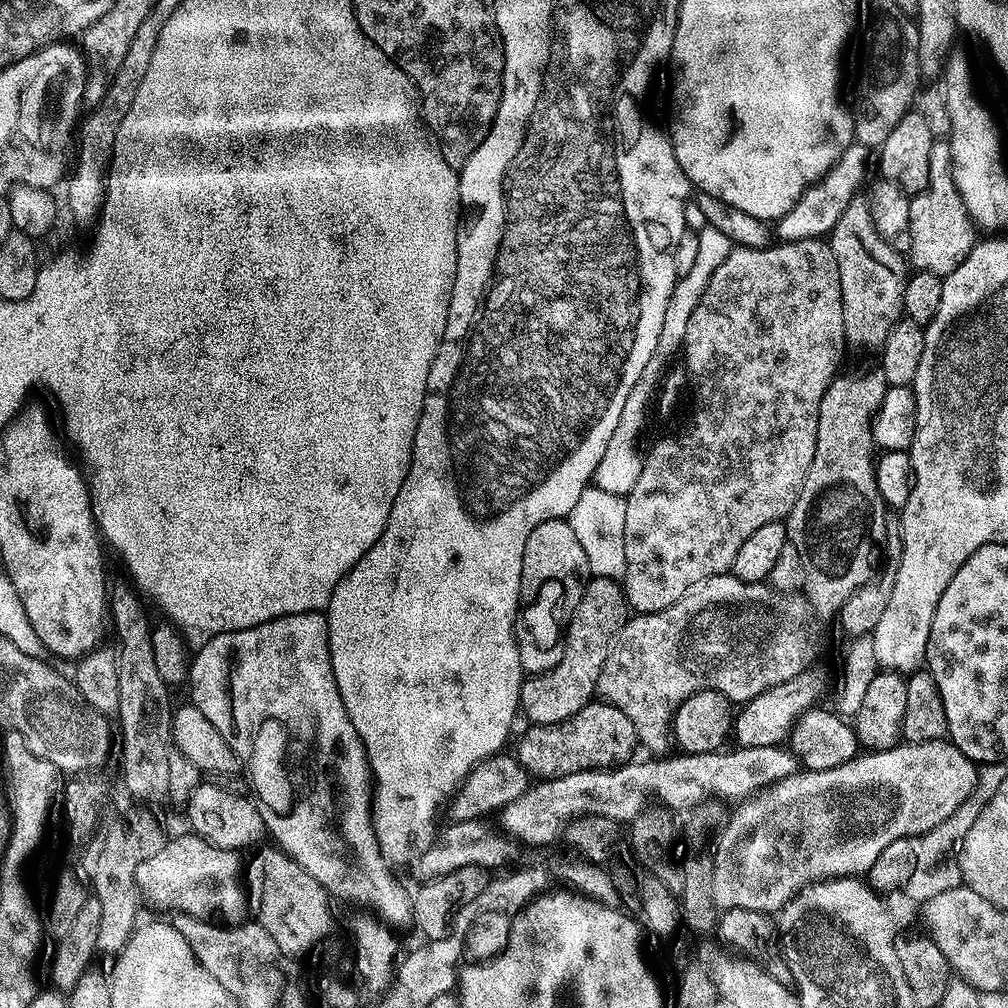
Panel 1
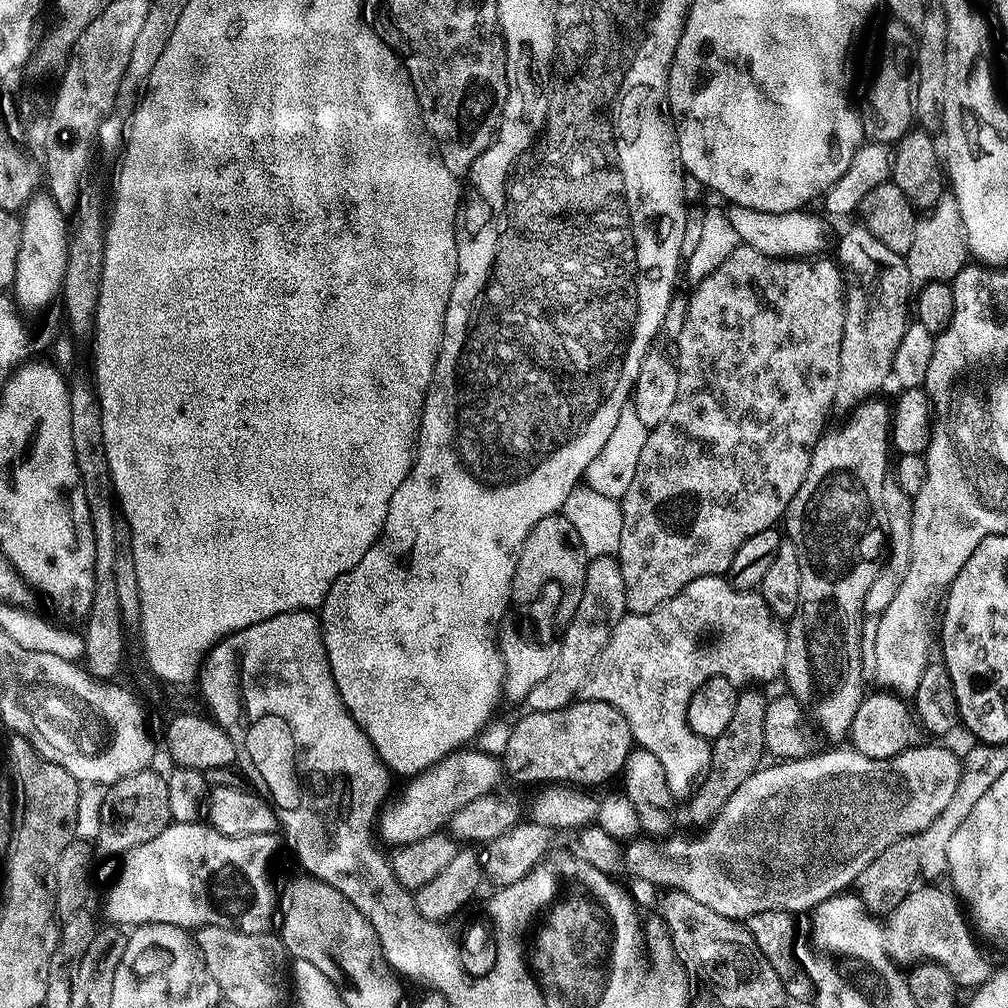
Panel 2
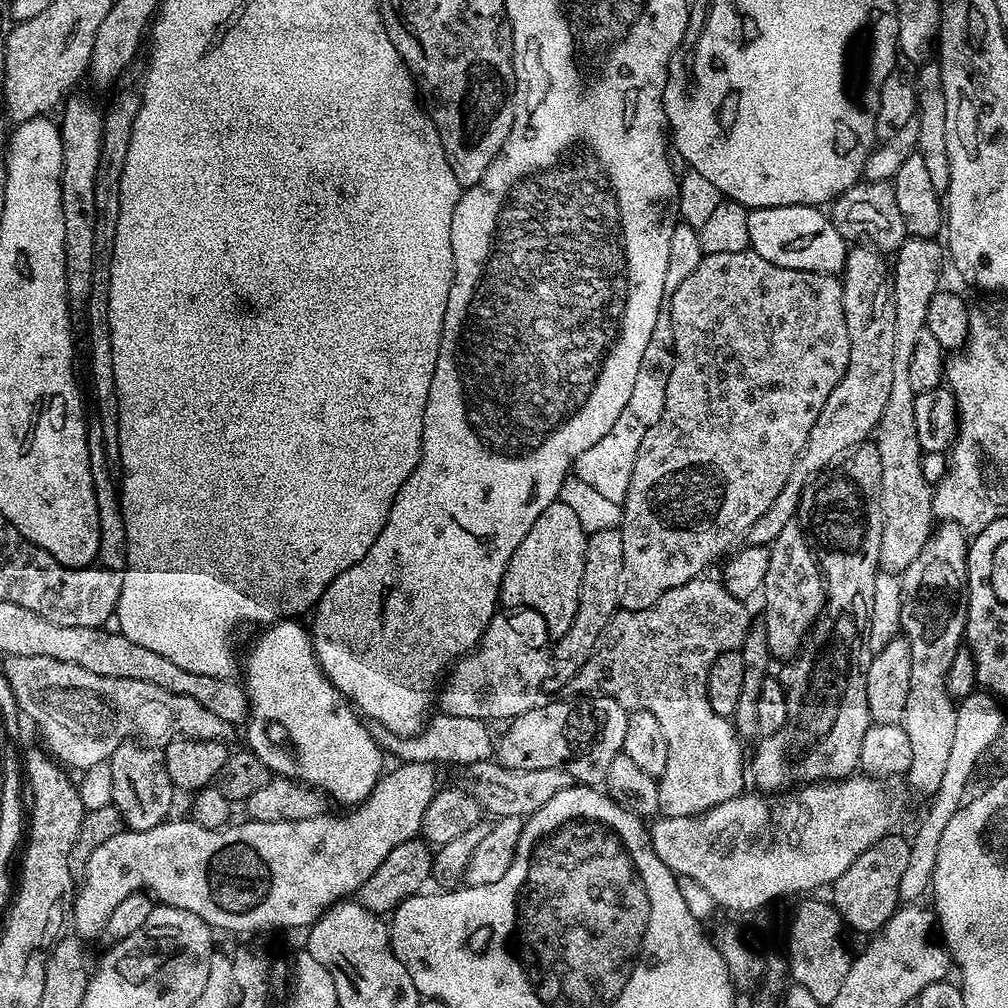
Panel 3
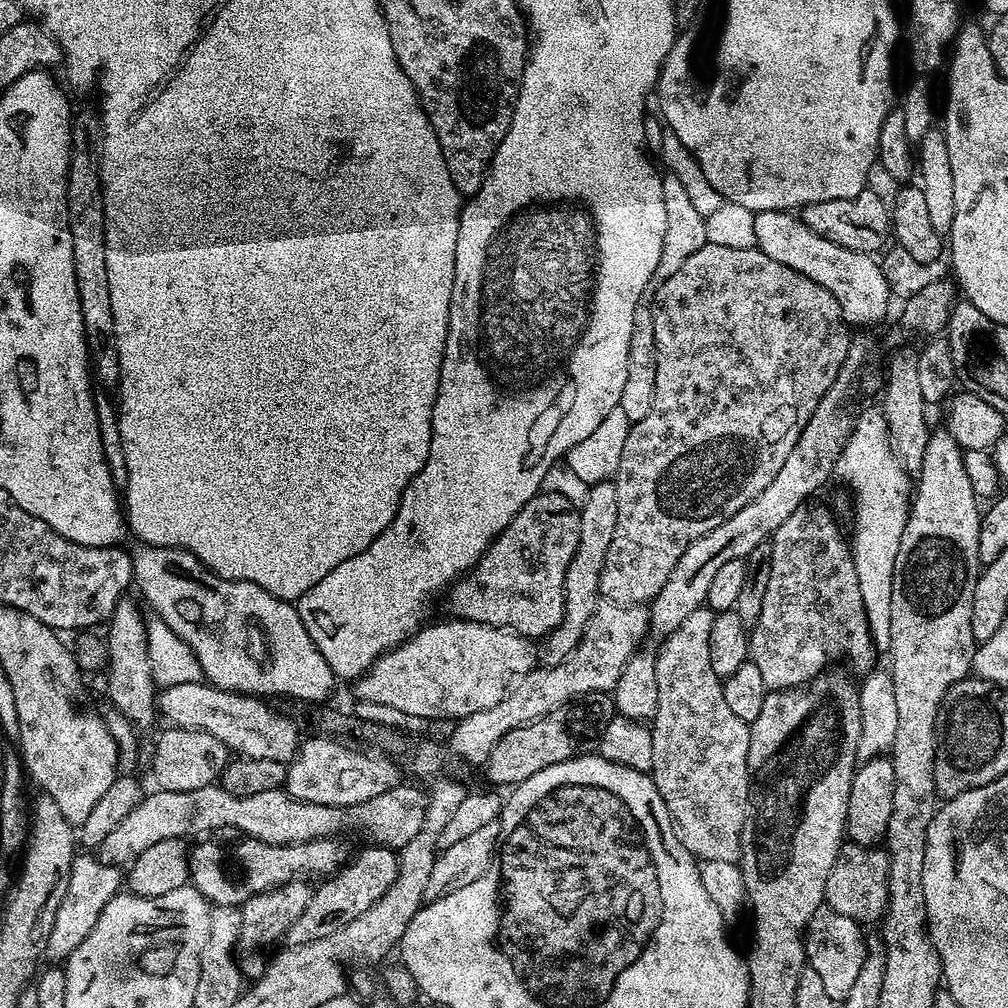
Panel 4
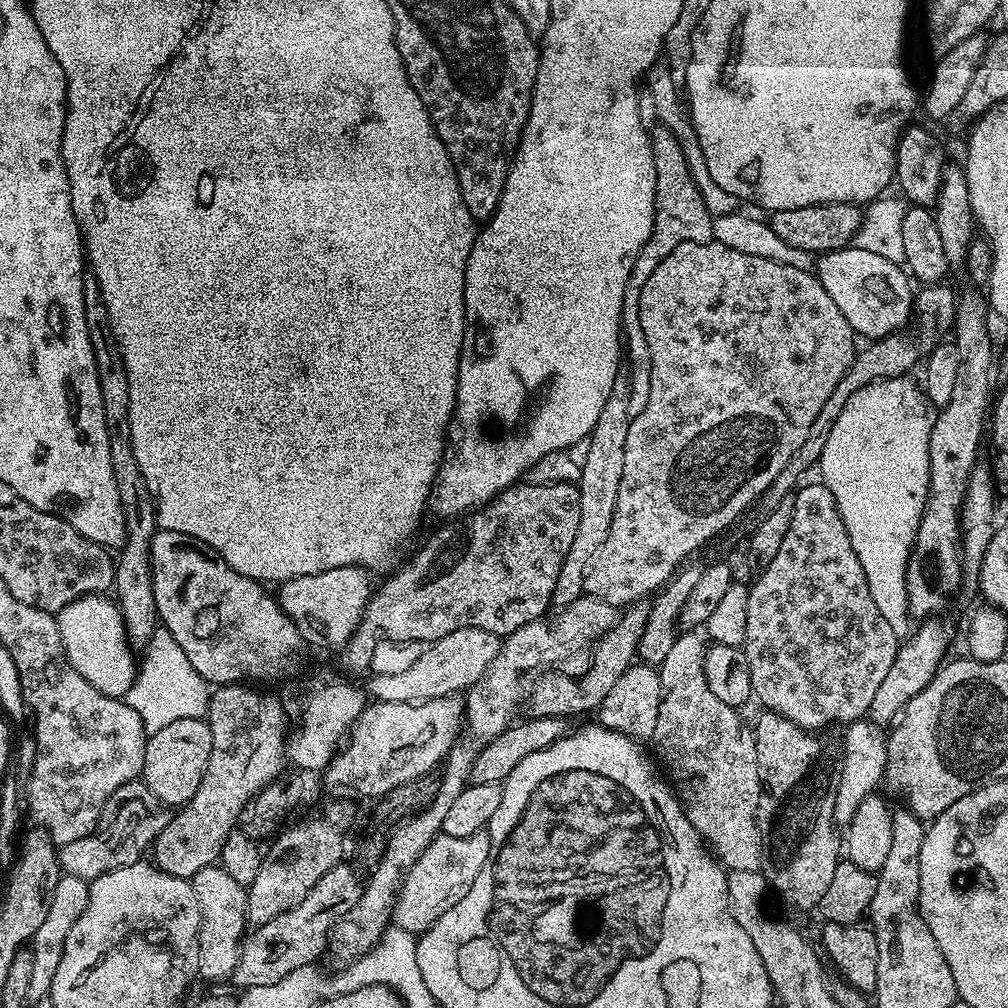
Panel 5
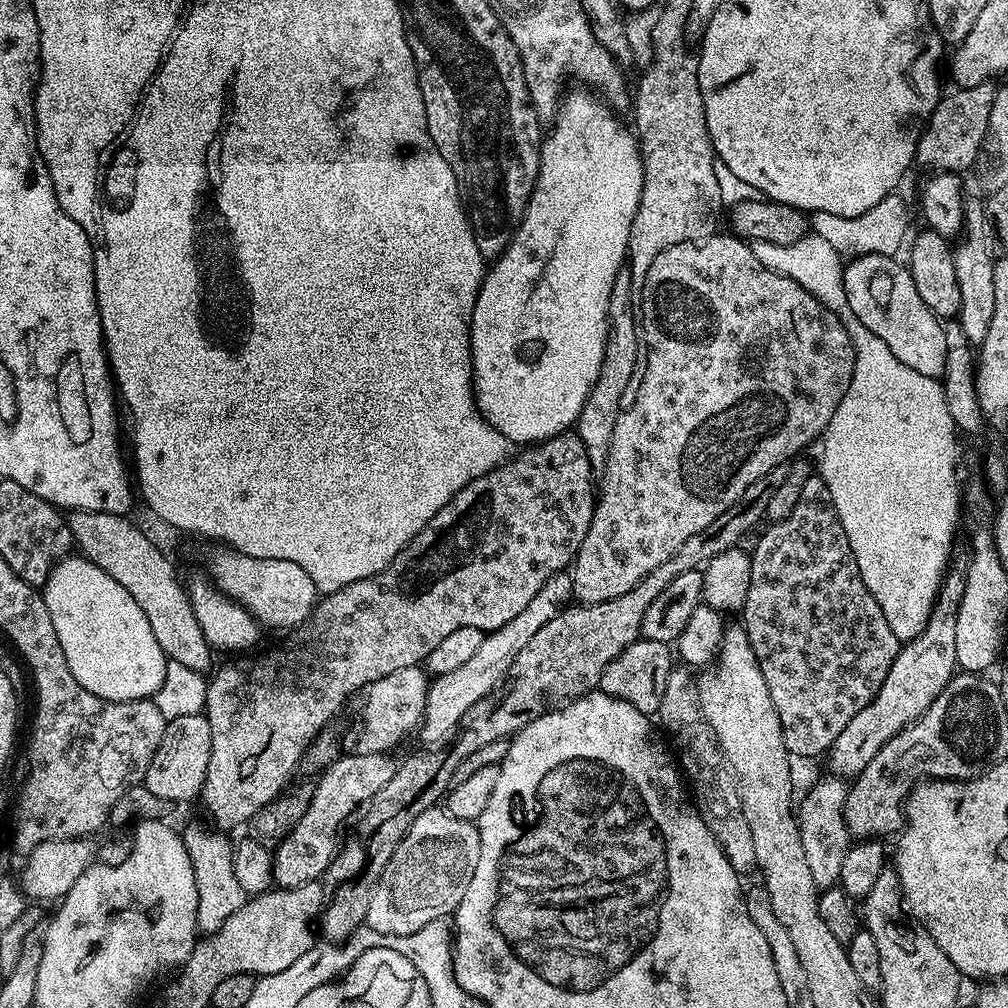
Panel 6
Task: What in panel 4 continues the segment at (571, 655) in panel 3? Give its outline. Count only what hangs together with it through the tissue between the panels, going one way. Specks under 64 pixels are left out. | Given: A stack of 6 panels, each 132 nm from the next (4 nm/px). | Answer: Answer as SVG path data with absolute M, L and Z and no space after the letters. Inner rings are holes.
M605 482L591 485L588 496L579 505L579 509L580 537L578 538L578 550L574 554L574 558L570 558L570 566L566 570L566 578L564 579L564 620L542 640L542 644L544 644L542 660L548 666L564 663L576 651L578 642L584 633L584 627L588 625L588 620L592 617L592 611L596 609L600 591L600 575L606 558L606 550L610 550L610 542L614 542L614 530L618 526L618 494L616 493L615 483Z

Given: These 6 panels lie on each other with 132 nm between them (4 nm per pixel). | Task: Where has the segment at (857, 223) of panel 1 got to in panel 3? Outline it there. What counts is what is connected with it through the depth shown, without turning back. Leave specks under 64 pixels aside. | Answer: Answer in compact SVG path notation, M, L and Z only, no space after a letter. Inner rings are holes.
M856 246L848 253L842 273L844 313L850 334L850 362L846 374L840 379L840 384L834 386L830 398L826 398L826 406L822 406L822 414L818 414L818 422L814 422L810 438L790 470L790 478L786 478L778 498L746 534L749 545L771 546L785 526L797 519L800 495L810 481L859 448L880 426L886 398L890 398L890 378L894 378L893 277L889 261L887 264L883 259L887 260L871 246Z

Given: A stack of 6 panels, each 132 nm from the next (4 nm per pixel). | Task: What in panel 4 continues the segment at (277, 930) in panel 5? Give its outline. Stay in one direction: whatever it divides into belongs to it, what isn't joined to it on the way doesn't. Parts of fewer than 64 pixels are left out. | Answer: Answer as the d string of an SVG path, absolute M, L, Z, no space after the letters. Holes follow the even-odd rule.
M368 846L365 849L356 861L353 859L345 863L339 872L321 883L324 885L320 889L317 887L313 891L306 910L302 910L298 922L290 926L286 937L289 945L314 942L318 938L334 934L342 926L354 922L358 914L366 914L366 910L370 910L370 906L374 906L374 902L378 902L378 898L382 898L386 890L390 890L390 886L394 886L394 878L400 869L397 853L383 846Z

